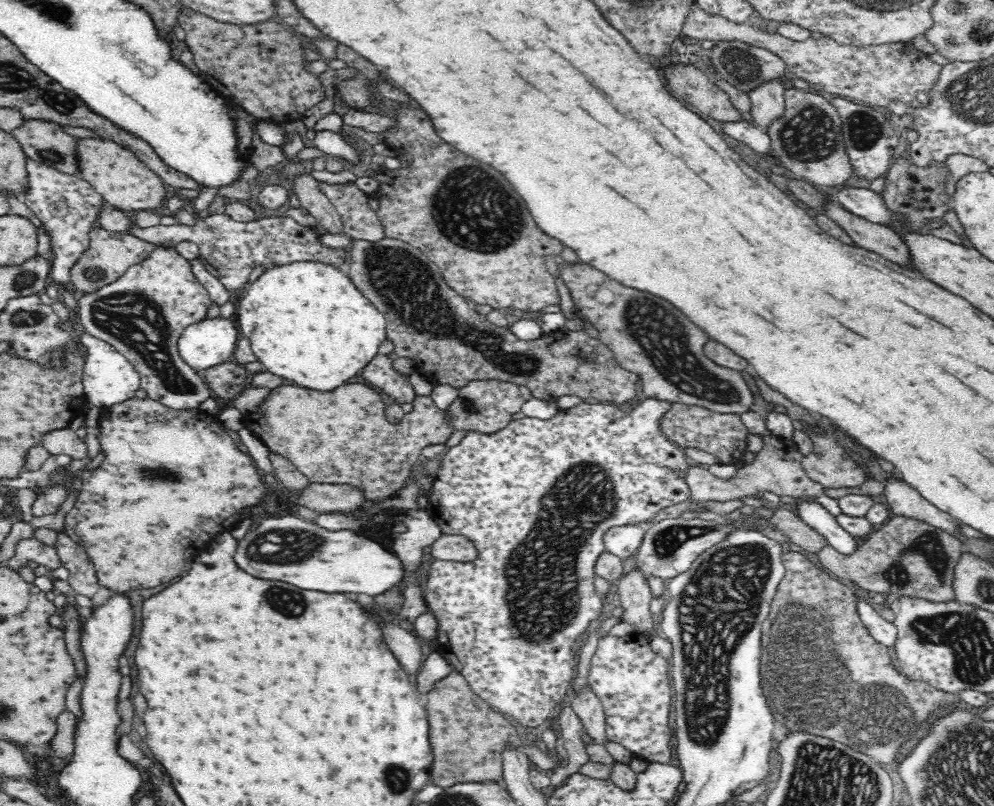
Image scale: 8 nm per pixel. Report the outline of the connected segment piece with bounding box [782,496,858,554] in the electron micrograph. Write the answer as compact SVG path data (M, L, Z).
M784 496L782 502L792 508L798 520L826 536L830 546L834 546L842 554L850 554L854 548L858 548L854 536L838 522L838 516L830 514L820 502L804 500L804 496Z

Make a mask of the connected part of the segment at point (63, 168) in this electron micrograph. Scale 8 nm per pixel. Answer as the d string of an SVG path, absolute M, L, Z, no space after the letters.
M28 120L12 132L12 138L24 148L28 160L56 168L68 176L78 174L78 158L74 152L74 136L66 134L58 124L44 120Z

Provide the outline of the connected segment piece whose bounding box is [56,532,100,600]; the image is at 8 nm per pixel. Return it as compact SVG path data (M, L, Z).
M64 532L58 534L58 546L56 546L62 564L70 570L70 586L76 596L94 598L100 588L100 578L96 572L96 566L86 556L86 552Z

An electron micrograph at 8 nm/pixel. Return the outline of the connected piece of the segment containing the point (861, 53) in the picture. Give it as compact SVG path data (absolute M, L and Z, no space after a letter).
M692 4L690 8L690 16L684 24L684 34L682 38L696 38L700 42L704 40L742 40L742 42L750 42L754 46L762 46L770 52L774 52L776 56L780 56L786 64L786 70L796 74L798 78L812 82L812 84L820 84L824 86L826 92L830 94L838 94L844 100L850 102L858 102L882 112L888 112L888 104L892 100L900 100L904 104L908 104L910 108L916 108L916 94L918 92L926 92L930 94L942 80L942 72L944 66L936 64L932 58L928 58L930 54L924 54L920 50L916 50L916 46L910 44L898 44L898 46L852 46L852 44L840 44L834 36L822 36L822 38L808 38L804 42L798 40L790 40L786 36L780 34L766 34L760 30L754 30L748 26L748 22L744 24L736 24L728 18L720 16L706 16L698 4Z

